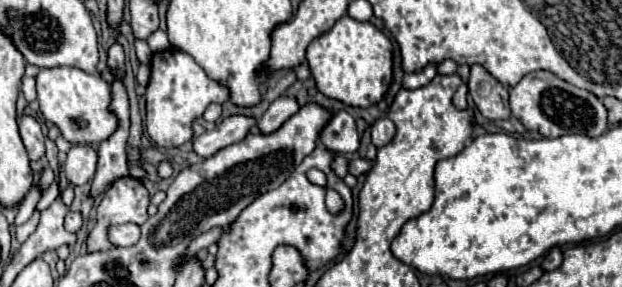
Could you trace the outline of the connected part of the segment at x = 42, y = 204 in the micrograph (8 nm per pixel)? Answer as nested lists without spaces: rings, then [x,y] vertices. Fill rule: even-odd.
[[[53,181],[53,183],[50,185],[49,189],[42,195],[41,199],[36,205],[36,209],[39,211],[42,211],[49,207],[54,200],[59,195],[59,187],[56,181]]]

